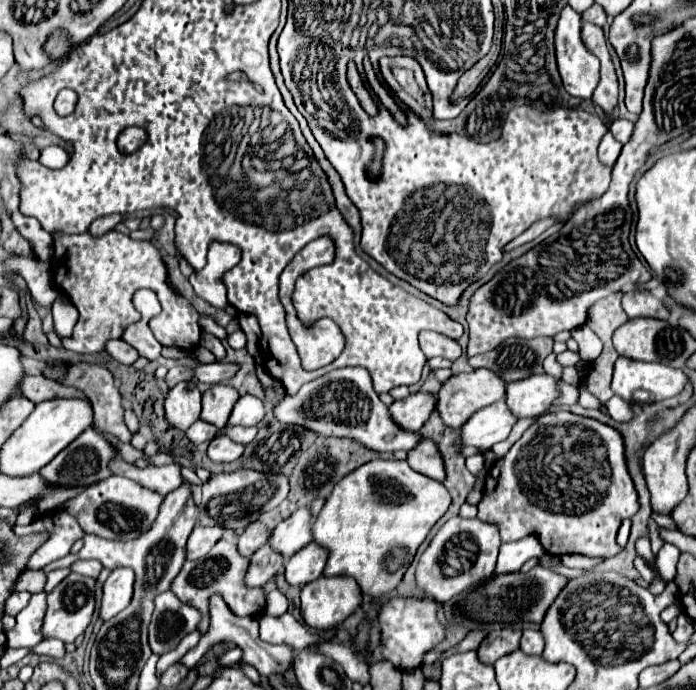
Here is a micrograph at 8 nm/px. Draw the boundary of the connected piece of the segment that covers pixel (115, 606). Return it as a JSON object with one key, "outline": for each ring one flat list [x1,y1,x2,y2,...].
{"outline":[[120,567,110,573,104,583,104,595,100,605,100,617,104,621,112,619,118,611,130,605,134,593,134,571,130,567]]}

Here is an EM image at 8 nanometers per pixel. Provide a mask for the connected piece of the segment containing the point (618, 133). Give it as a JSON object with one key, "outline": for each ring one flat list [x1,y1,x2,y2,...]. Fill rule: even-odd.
{"outline":[[614,119,614,123,610,125,610,131,614,133,614,138,621,143,629,141,632,131,634,131,634,123,628,119]]}

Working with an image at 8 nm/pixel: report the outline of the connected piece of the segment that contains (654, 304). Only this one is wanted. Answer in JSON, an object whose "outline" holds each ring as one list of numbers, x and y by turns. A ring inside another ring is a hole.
{"outline":[[630,291,622,297,622,309,630,319,634,317,654,317,654,319,668,319,670,311,666,305,656,299,648,291]]}

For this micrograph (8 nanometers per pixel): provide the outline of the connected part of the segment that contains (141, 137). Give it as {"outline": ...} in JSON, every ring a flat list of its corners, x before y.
{"outline":[[128,127,120,133,116,145,120,149,120,153,128,155,128,153,134,153,140,145,146,143,146,131,142,127]]}

